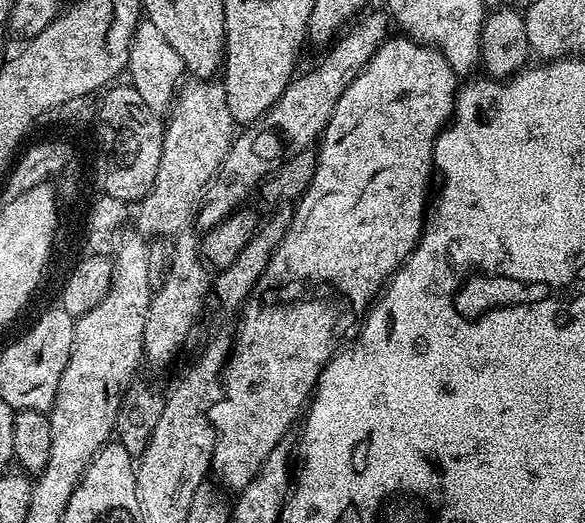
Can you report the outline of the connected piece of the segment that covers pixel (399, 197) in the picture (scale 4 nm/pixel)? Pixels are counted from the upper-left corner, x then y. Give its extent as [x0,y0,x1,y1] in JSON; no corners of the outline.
[208,35,458,491]

